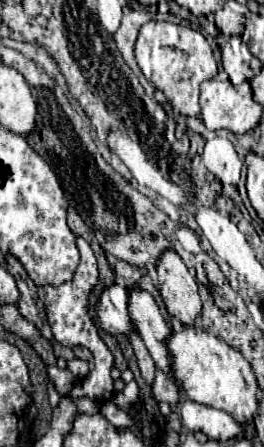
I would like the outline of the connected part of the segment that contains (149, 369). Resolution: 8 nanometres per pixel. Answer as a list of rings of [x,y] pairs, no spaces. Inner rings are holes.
[[[131,332],[129,334],[129,340],[131,340],[131,346],[133,346],[135,356],[137,356],[141,376],[151,386],[153,384],[153,378],[155,378],[155,370],[157,370],[155,368],[155,362],[151,360],[151,356],[149,356],[149,352],[147,352],[147,348],[145,348],[145,344],[143,344],[143,340],[141,340],[141,336],[137,332]]]

